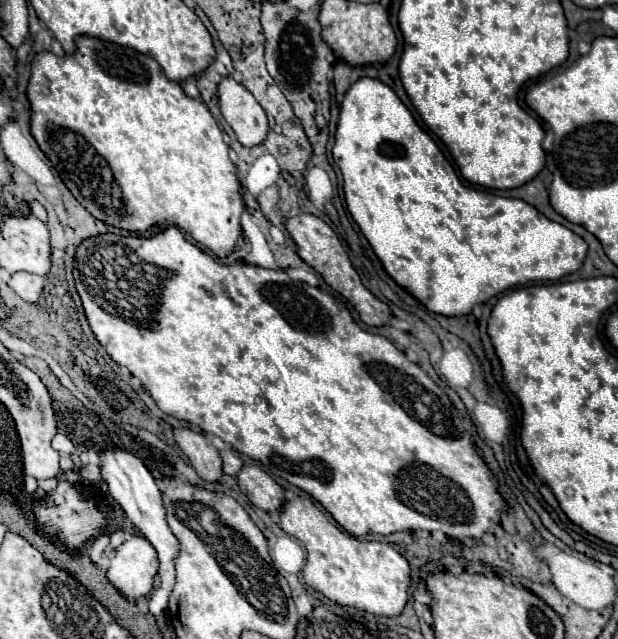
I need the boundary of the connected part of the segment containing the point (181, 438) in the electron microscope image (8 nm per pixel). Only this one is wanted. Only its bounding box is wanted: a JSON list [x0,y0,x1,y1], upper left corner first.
[175,428,223,482]

